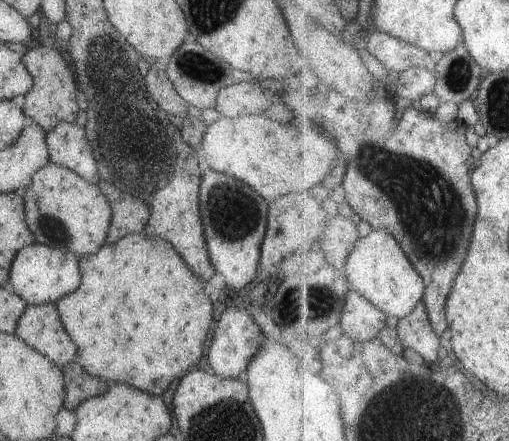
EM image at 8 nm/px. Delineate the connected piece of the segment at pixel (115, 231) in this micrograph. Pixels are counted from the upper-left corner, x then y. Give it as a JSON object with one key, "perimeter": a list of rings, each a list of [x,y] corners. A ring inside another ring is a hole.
{"perimeter":[[[99,181],[98,187],[109,203],[112,217],[107,231],[105,244],[111,245],[129,233],[142,233],[147,225],[150,212],[148,208],[134,197],[125,197],[107,181]]]}

